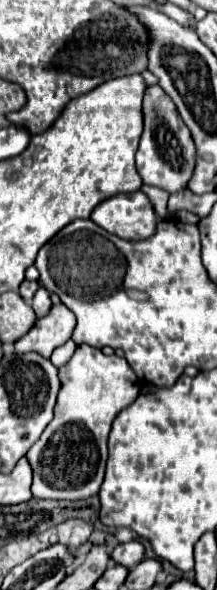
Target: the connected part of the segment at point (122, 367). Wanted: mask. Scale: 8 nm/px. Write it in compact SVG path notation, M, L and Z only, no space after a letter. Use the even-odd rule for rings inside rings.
M78 346L74 356L60 368L60 392L54 418L26 454L34 480L32 496L38 500L82 500L96 496L108 460L108 432L120 410L140 394L140 380L124 358L106 356L92 346Z

